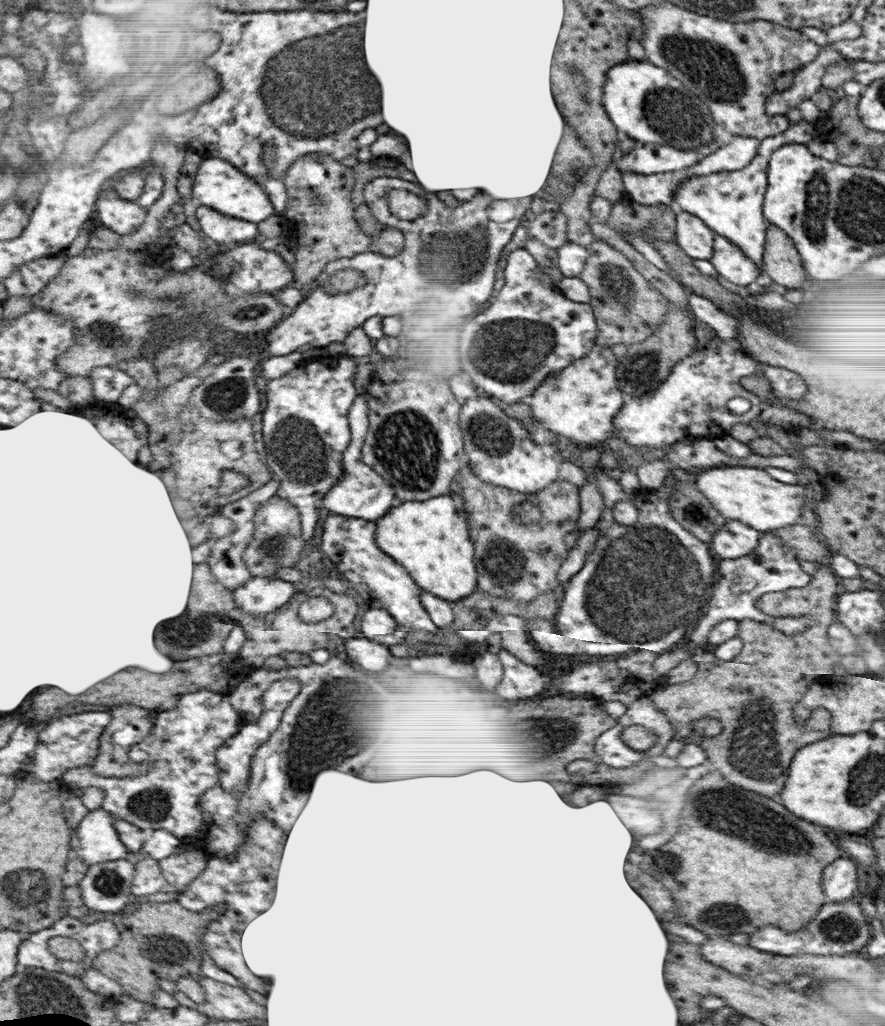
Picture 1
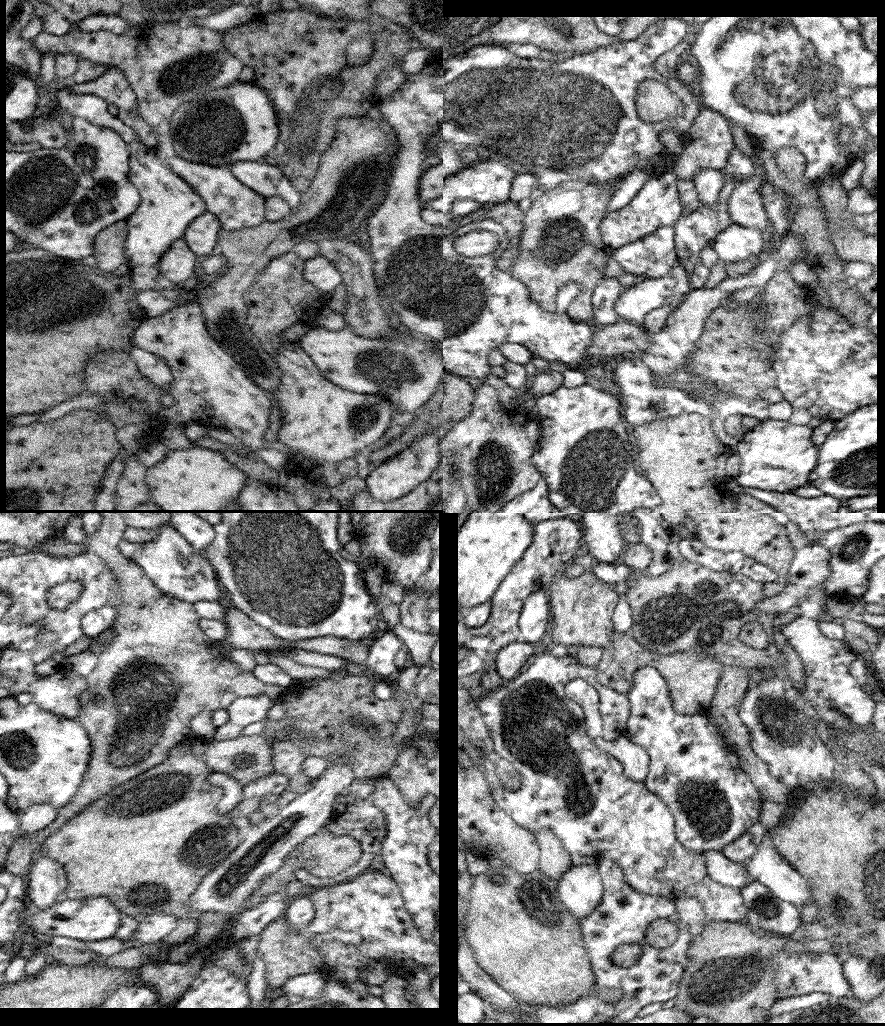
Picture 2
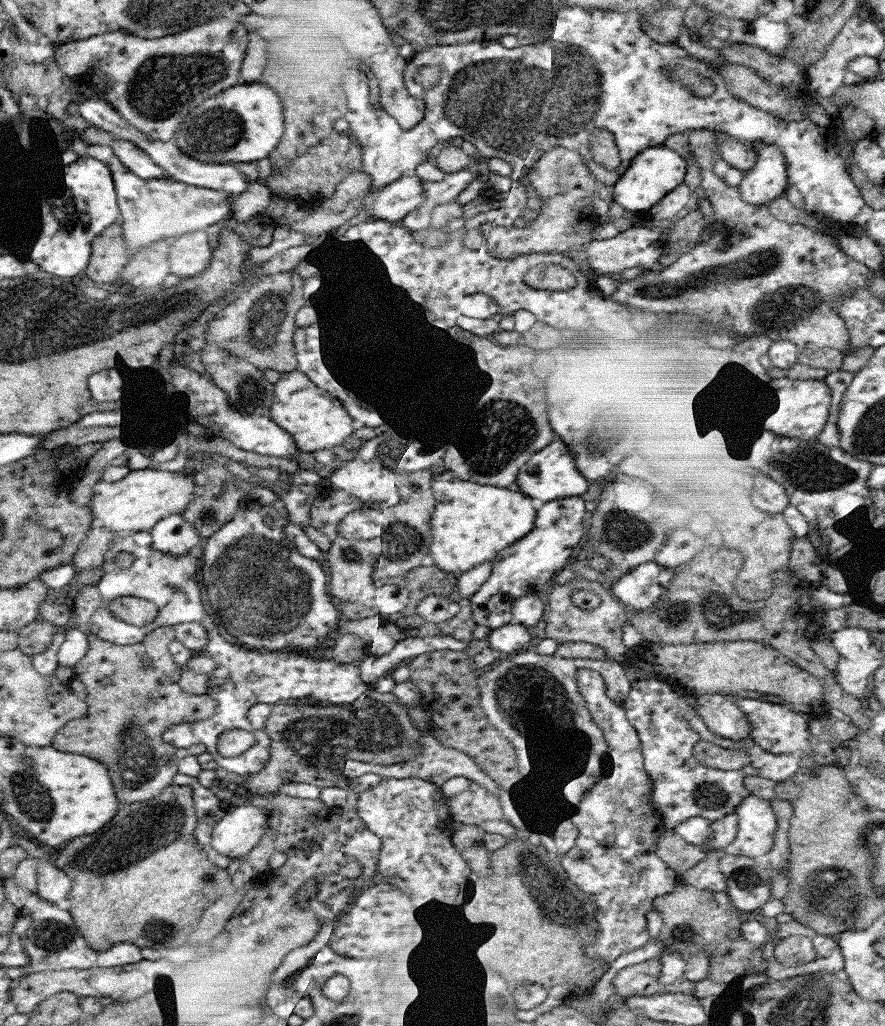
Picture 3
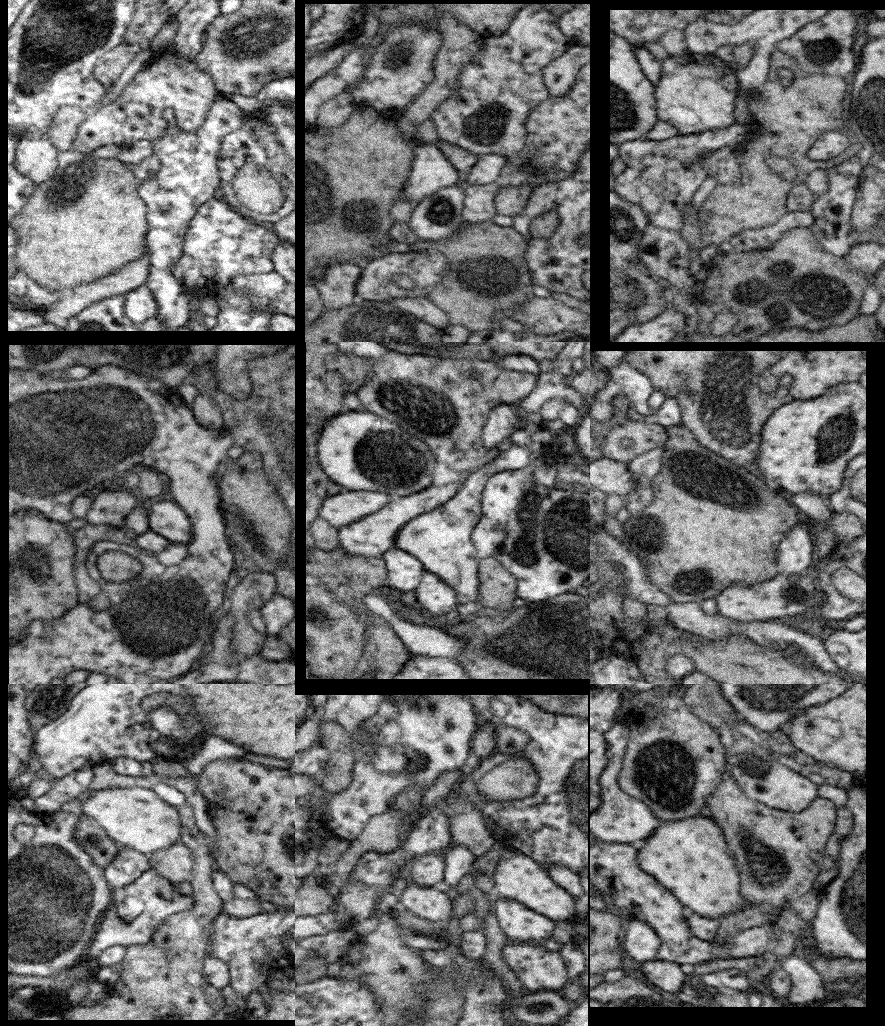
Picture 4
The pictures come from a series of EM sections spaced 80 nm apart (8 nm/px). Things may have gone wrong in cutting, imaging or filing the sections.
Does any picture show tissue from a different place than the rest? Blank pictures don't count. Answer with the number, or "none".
none

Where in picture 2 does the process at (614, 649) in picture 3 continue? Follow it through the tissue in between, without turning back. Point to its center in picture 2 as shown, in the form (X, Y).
(581, 610)

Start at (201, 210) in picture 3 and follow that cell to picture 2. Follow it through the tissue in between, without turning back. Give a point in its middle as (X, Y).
(167, 203)

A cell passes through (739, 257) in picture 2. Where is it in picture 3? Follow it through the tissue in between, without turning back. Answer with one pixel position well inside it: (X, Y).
(767, 180)

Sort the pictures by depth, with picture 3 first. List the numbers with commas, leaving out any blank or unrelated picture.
3, 1, 4, 2

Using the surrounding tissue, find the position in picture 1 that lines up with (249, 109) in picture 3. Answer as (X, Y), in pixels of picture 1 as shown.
(635, 83)

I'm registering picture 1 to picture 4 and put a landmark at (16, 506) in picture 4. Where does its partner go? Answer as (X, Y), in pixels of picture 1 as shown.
(291, 151)

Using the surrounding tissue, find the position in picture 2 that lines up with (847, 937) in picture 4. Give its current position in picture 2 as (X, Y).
(337, 616)

